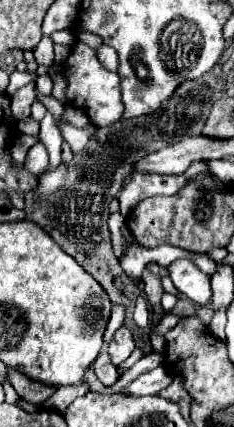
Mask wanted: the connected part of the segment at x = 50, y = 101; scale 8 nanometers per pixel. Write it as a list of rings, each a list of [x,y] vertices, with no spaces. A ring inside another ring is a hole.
[[[35,84],[35,93],[36,97],[39,101],[41,101],[44,106],[55,116],[55,120],[59,118],[59,114],[63,114],[63,104],[59,102],[59,100],[55,100],[53,96],[43,96],[42,94],[39,94],[39,91],[36,88]]]

